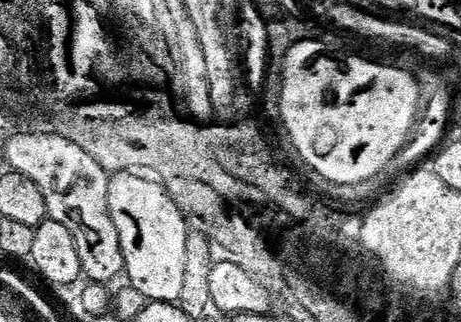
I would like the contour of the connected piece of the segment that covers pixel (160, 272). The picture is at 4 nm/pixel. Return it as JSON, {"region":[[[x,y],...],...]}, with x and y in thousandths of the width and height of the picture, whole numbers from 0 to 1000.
{"region":[[[252,543],[241,553],[234,575],[234,649],[243,674],[243,699],[252,705],[252,736],[260,748],[260,773],[265,776],[265,823],[269,832],[269,854],[280,888],[293,891],[306,916],[310,916],[325,941],[367,941],[371,947],[384,944],[397,907],[399,876],[399,829],[401,829],[401,748],[408,699],[386,655],[386,640],[377,634],[364,612],[364,599],[349,581],[345,568],[332,568],[319,556],[308,556],[302,543]]]}

